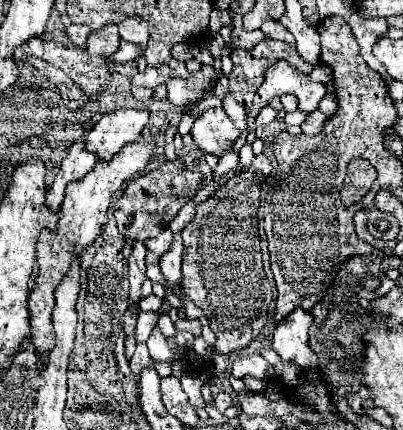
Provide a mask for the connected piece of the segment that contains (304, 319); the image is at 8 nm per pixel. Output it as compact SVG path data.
M294 309L274 331L272 349L282 361L298 365L302 371L318 369L318 355L312 353L308 341L308 329L312 325L312 315L304 309Z

